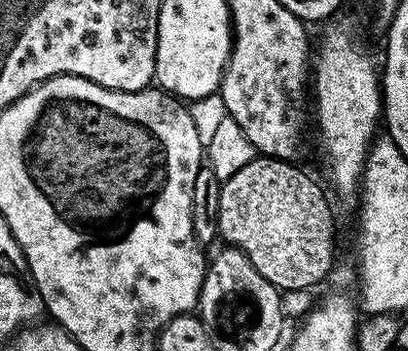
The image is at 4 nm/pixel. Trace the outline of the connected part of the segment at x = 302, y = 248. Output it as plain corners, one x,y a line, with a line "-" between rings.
256,155
253,160
222,183
222,199
218,199
220,237
229,246
243,251
250,263
258,267
258,275
275,289
308,289
328,277
336,261
336,217
324,189
288,159

